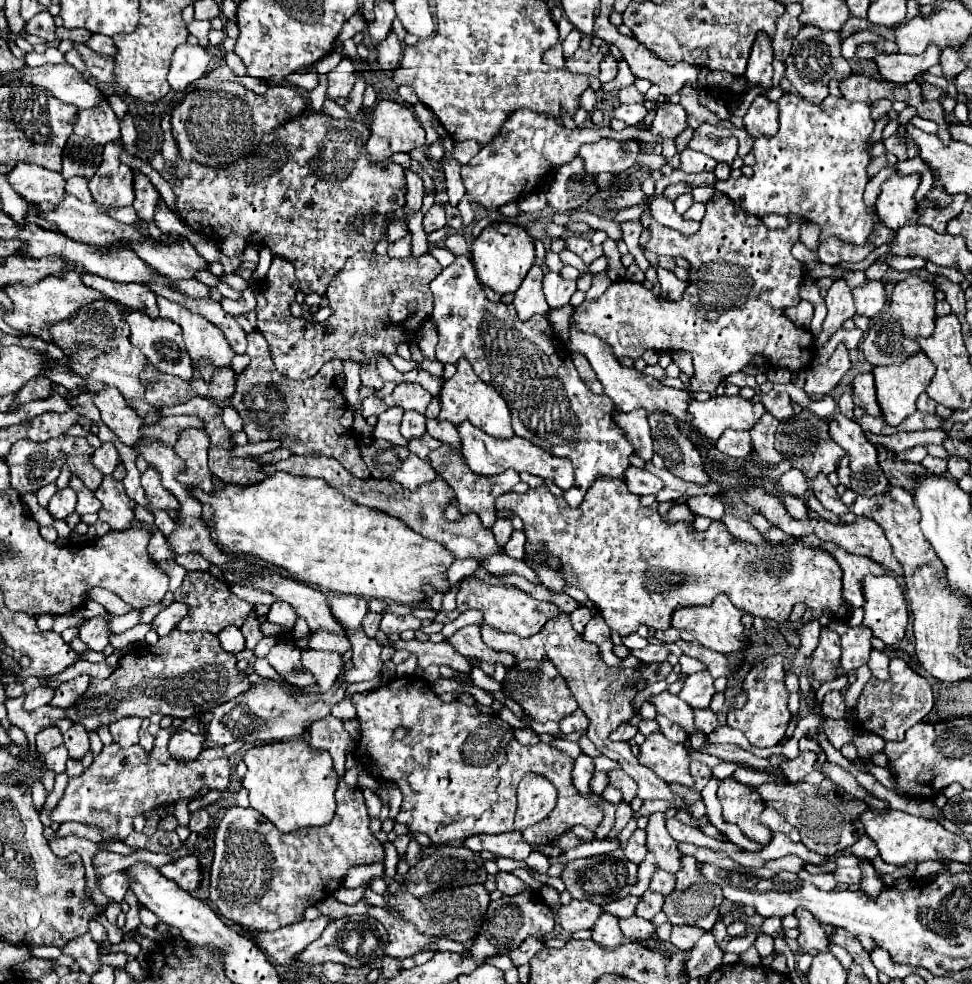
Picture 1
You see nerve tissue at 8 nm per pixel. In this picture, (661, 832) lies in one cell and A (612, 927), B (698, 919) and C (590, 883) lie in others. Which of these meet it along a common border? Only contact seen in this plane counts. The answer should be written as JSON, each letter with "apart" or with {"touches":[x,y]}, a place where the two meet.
{"A":"apart","B":{"touches":[680,864]},"C":"apart"}

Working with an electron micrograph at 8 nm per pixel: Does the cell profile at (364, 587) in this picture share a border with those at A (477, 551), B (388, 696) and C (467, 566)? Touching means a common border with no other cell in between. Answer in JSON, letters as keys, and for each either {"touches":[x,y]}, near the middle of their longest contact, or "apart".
{"A":{"touches":[368,507]},"B":"apart","C":{"touches":[447,574]}}

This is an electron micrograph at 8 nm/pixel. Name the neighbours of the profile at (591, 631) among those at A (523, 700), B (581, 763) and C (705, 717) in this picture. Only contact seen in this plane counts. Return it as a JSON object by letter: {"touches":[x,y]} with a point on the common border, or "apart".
{"A":"apart","B":"apart","C":"apart"}

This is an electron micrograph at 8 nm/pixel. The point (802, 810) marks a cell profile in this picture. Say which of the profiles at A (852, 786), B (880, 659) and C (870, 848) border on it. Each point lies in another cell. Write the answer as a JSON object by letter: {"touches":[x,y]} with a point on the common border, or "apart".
{"A":{"touches":[844,789]},"B":"apart","C":{"touches":[856,842]}}

